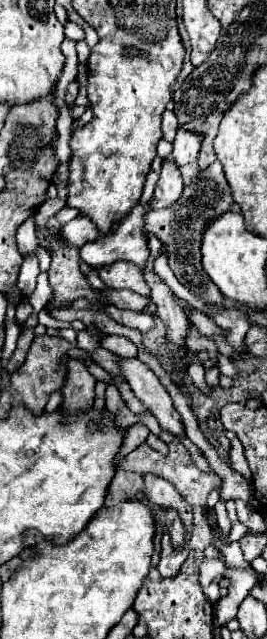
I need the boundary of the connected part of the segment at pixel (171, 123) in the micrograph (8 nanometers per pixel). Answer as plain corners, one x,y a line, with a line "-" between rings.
164,110
164,118
162,118
164,138
172,142
174,136
176,136
176,130
178,130
178,120
176,120
176,116
174,116
170,110

